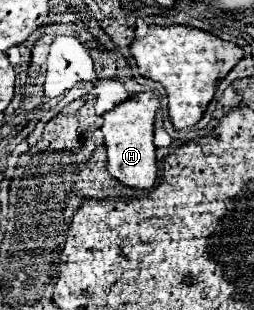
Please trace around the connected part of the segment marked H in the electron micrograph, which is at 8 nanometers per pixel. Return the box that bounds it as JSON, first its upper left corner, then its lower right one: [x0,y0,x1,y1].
[101,92,159,188]

